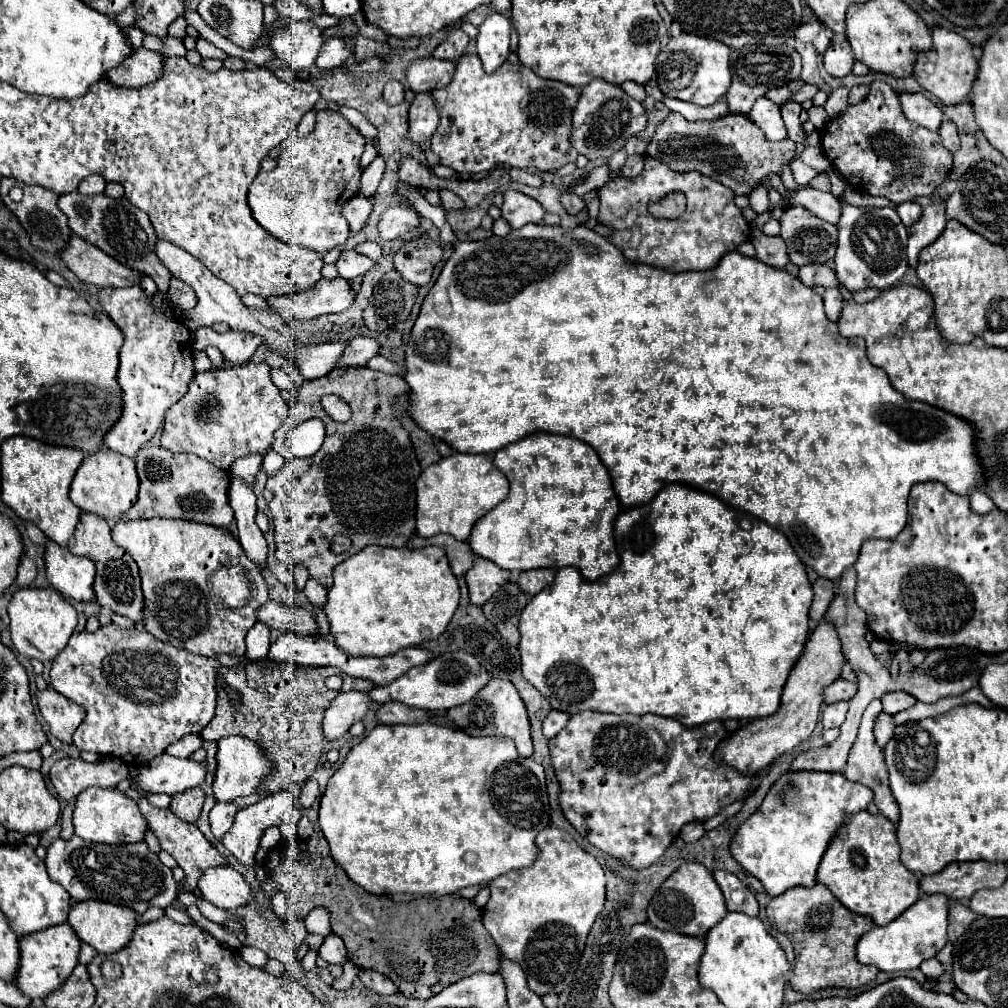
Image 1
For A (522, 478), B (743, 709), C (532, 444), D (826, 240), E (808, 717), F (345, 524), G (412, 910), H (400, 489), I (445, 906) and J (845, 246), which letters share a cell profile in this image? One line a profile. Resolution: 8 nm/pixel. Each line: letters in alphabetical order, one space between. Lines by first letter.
A C
B
D
E
F H
G I
J

